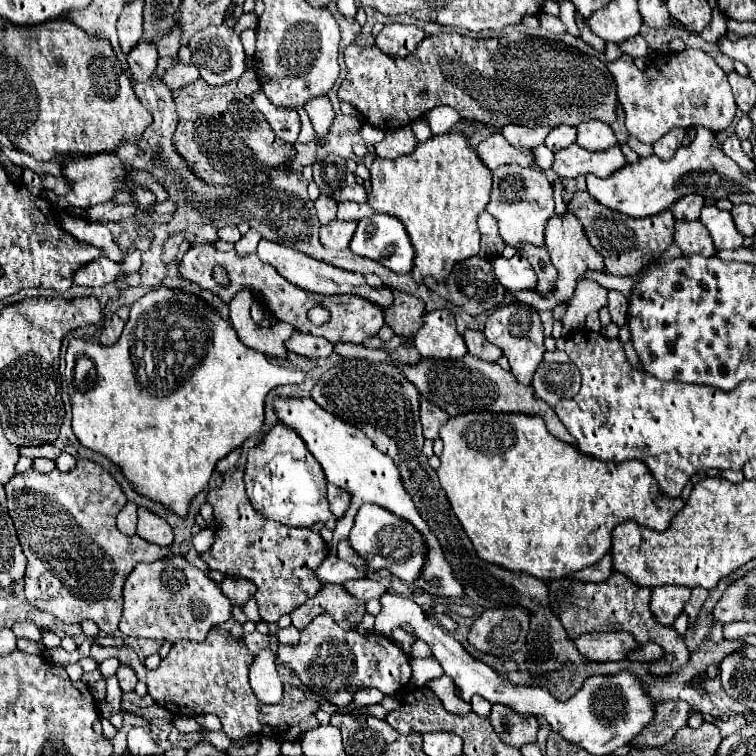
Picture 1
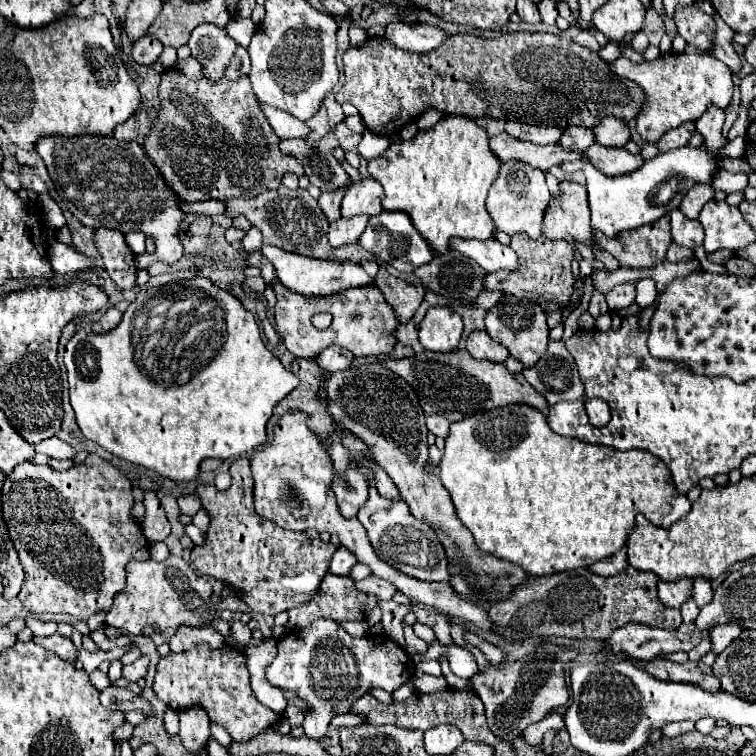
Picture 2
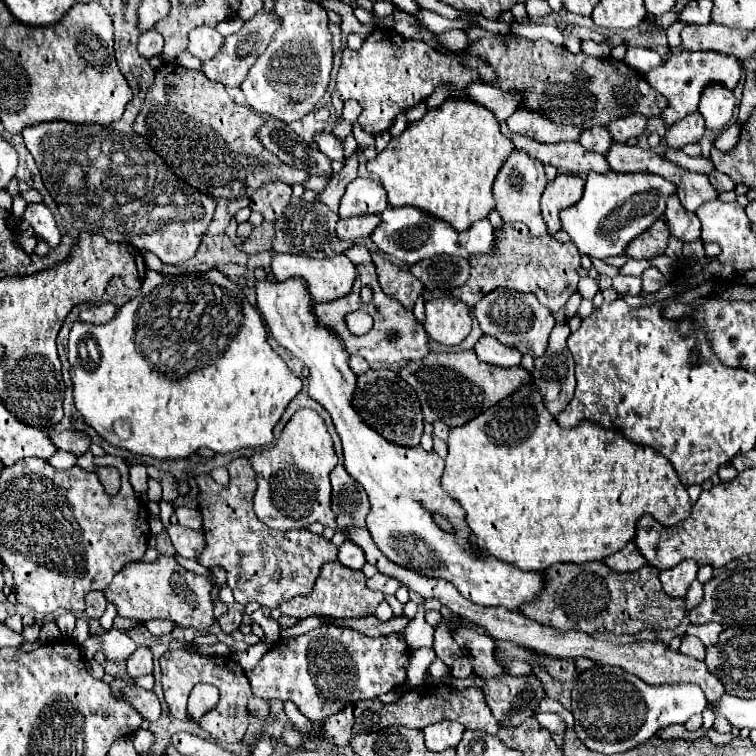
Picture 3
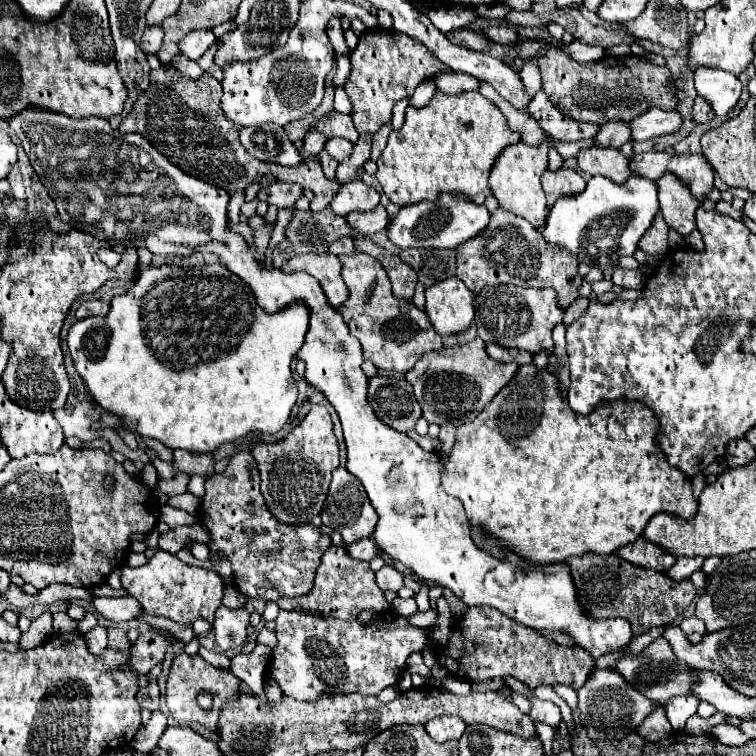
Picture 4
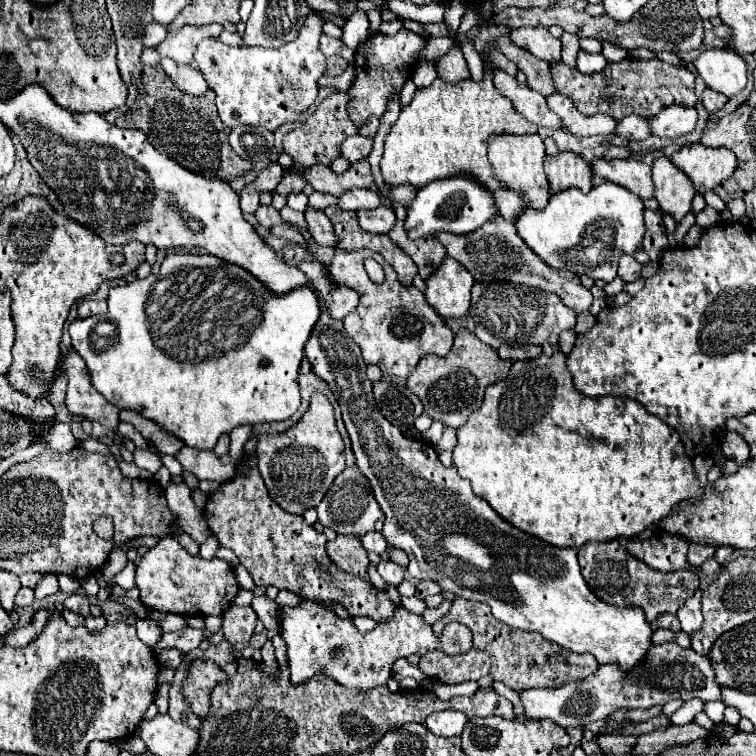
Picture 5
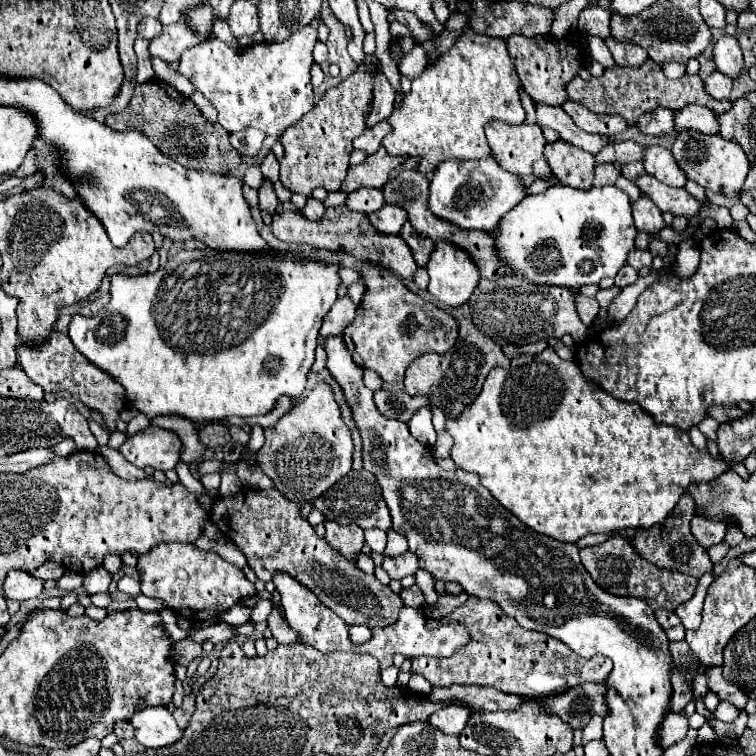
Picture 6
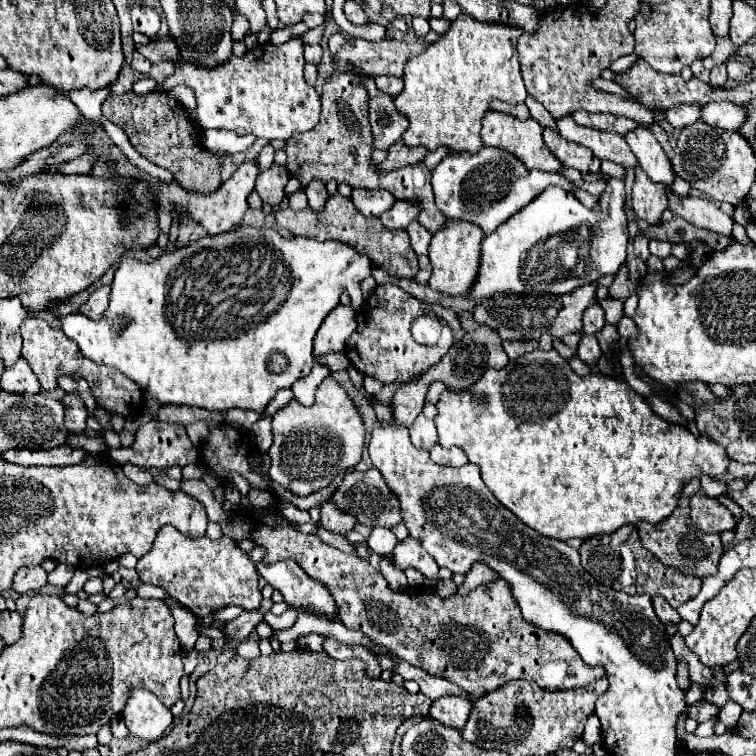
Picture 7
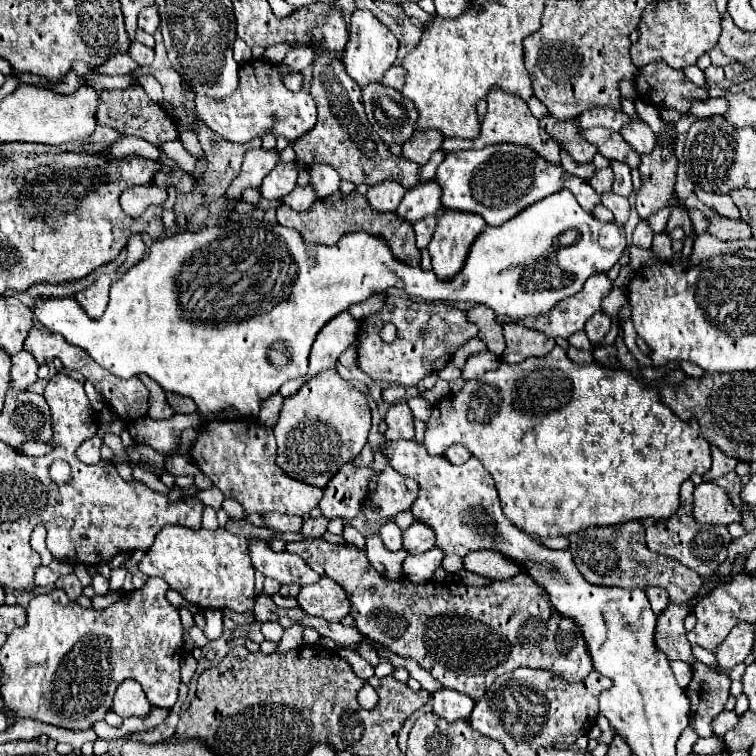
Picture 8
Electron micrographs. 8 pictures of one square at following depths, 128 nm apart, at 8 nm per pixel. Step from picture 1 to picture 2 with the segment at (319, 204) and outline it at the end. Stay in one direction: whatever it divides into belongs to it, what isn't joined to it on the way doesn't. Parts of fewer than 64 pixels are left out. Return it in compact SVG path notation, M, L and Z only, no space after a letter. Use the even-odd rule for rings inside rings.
M336 188L336 192L320 194L320 198L318 198L318 204L320 204L320 208L324 208L324 214L326 214L326 218L330 222L336 220L336 218L340 218L340 202L342 202L342 196L344 196L344 190L342 188Z

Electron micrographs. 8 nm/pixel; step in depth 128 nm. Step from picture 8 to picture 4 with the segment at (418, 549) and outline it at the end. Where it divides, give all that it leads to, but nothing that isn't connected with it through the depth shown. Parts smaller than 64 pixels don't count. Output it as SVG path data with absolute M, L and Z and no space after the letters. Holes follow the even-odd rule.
M382 566L378 572L376 572L376 584L382 588L382 590L394 590L394 592L398 592L402 586L404 586L404 582L402 582L404 578L402 578L402 574L394 568L394 566Z

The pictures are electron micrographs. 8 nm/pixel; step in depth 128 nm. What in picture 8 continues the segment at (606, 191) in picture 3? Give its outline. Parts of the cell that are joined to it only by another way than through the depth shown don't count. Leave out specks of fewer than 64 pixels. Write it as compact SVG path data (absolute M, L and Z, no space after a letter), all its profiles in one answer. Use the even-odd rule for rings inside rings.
M614 160L610 164L612 164L612 170L614 170L612 190L616 194L620 194L620 196L630 196L630 192L632 192L632 178L630 178L628 164L616 164ZM562 190L562 192L556 192L552 196L548 196L546 200L540 200L532 206L528 206L524 212L520 212L520 216L514 216L512 220L504 222L502 226L486 226L484 232L480 232L480 236L476 238L476 242L472 244L472 252L468 252L468 260L464 262L464 268L452 278L452 280L440 280L436 278L436 274L432 270L424 270L422 266L408 266L404 264L402 260L396 260L392 250L388 248L388 242L380 236L372 236L368 232L354 232L354 234L344 234L340 238L338 244L334 246L324 246L324 244L306 244L302 240L302 236L292 230L292 228L284 228L280 224L268 224L264 220L254 220L250 216L240 216L238 220L232 220L230 224L226 226L212 226L212 228L202 228L198 232L176 232L174 236L168 236L164 240L156 240L152 244L152 250L148 250L148 254L134 266L130 268L120 280L116 280L112 284L112 292L110 292L110 302L106 306L106 312L102 318L98 320L92 320L88 318L88 314L84 312L84 308L80 308L78 300L74 298L64 298L64 300L48 300L48 298L42 298L42 300L36 300L34 302L34 318L36 322L52 332L52 334L62 334L70 344L74 346L80 346L84 348L92 358L94 362L98 362L102 368L106 368L108 372L112 372L114 376L118 378L130 378L130 376L136 376L140 372L148 374L150 378L154 378L166 392L174 392L174 394L182 394L182 396L190 396L196 406L198 406L198 412L202 416L208 416L208 414L214 414L214 412L220 412L224 408L236 408L242 416L258 416L258 410L260 410L260 400L272 396L288 378L298 378L298 376L304 376L306 370L308 370L308 354L310 354L310 348L312 348L312 342L314 338L318 336L318 332L332 320L336 318L338 314L342 314L344 310L348 310L348 306L352 304L360 304L364 300L368 300L370 296L374 294L384 294L388 288L400 288L404 290L408 296L418 296L418 298L424 298L424 300L430 300L430 302L436 302L436 300L442 300L442 302L462 302L462 300L468 300L468 302L474 302L474 304L486 304L490 306L496 316L510 316L510 318L536 318L536 316L542 316L542 314L548 314L552 312L552 308L556 308L556 304L560 304L560 300L564 300L566 296L572 296L576 292L582 290L584 282L594 276L594 274L600 274L600 272L608 272L622 256L626 248L626 238L624 238L624 228L618 226L616 222L610 222L610 224L604 224L604 222L598 222L596 218L592 218L590 214L584 214L584 210L580 208L578 200L572 196L572 192L568 190ZM272 352L280 352L286 356L286 362L282 364L272 364L270 360L270 354Z

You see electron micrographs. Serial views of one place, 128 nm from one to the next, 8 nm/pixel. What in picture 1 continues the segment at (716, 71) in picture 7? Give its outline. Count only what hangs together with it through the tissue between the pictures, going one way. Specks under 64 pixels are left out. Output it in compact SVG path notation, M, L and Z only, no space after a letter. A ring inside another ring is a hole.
M674 128L672 132L664 134L660 140L654 142L654 154L662 160L670 160L674 152L680 148L684 136L686 136L686 128Z

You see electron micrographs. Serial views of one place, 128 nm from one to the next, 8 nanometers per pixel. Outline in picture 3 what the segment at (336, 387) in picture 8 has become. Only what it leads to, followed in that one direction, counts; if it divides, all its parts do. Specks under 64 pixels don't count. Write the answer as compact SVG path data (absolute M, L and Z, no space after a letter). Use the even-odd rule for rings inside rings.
M310 408L298 410L284 426L280 438L272 448L250 456L250 464L256 472L258 490L254 494L254 512L270 528L292 530L308 528L312 522L320 522L334 530L340 530L330 510L330 472L338 464L338 456L332 446L332 438L324 420Z

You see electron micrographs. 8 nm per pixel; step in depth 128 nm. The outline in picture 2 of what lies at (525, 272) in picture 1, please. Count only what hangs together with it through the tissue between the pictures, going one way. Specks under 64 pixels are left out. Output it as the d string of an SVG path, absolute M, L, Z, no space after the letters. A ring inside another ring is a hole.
M494 236L488 238L488 240L452 238L450 240L450 250L460 252L462 256L476 260L486 272L516 270L518 268L518 260L516 260L516 254L512 252L512 248L500 244Z

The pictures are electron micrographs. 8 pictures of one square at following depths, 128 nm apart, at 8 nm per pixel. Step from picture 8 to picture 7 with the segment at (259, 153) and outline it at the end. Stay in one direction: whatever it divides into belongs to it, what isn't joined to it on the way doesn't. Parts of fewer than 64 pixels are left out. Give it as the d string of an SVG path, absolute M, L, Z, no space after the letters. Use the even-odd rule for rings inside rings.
M256 160L244 162L244 164L240 164L238 170L230 176L230 180L226 180L224 184L220 184L218 190L212 192L212 194L208 194L208 196L202 196L202 194L198 194L198 192L190 192L190 190L178 186L176 182L154 186L154 184L148 184L146 180L142 180L142 182L134 188L136 198L138 198L136 210L138 210L138 212L144 212L144 210L148 208L150 200L148 200L148 196L146 196L144 190L152 190L152 192L158 194L160 210L166 208L166 210L190 212L190 216L208 230L208 234L222 234L222 232L228 232L228 230L232 230L236 224L242 222L242 216L244 216L244 212L248 210L246 198L248 198L248 194L254 190L254 182L256 182L258 174L260 174L260 168L258 168L258 162L256 162Z

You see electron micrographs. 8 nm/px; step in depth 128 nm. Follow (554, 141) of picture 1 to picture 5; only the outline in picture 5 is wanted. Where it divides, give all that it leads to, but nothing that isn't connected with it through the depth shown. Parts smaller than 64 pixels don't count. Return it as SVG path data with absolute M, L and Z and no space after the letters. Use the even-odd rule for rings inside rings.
M636 114L620 120L616 132L626 140L646 140L652 136L652 132L648 132L648 118L642 118Z

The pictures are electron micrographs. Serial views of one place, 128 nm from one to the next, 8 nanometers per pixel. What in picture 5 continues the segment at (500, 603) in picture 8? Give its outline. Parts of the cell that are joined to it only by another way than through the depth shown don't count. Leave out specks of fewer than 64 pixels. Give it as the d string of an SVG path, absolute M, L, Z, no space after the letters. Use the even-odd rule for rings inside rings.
M242 460L236 466L236 476L222 484L222 488L210 494L206 504L206 518L210 532L228 546L238 556L240 564L250 572L256 586L276 586L302 594L310 600L336 600L348 608L348 616L366 616L374 622L384 622L392 618L396 604L390 596L378 590L370 580L360 580L358 576L348 576L332 564L326 554L326 536L316 532L304 522L302 516L284 512L270 496L264 480L256 468L256 462ZM456 598L452 602L448 622L462 622L470 626L474 630L474 646L460 656L442 656L440 652L428 652L420 658L418 668L440 684L458 684L464 680L480 680L484 676L490 676L492 680L504 682L512 690L520 692L526 688L560 688L568 682L582 680L600 668L592 654L574 654L554 642L544 640L538 632L524 632L508 628L508 624L500 624L500 620L492 616L490 608L480 602L464 602L462 598Z

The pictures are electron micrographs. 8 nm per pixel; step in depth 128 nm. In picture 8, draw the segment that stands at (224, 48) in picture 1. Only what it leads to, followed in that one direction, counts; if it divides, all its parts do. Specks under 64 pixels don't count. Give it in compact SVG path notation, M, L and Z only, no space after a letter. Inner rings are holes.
M134 42L134 44L130 46L128 54L130 54L130 58L132 58L134 62L138 62L140 66L148 66L148 64L152 64L152 60L154 60L152 48L146 48L146 46L140 44L140 42Z

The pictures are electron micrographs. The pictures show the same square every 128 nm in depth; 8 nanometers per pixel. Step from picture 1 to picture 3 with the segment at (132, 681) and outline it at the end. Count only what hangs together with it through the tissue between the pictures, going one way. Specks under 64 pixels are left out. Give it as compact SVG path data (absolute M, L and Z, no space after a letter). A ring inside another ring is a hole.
M138 646L134 654L126 660L126 670L130 678L140 678L144 674L152 674L154 668L154 656L148 646Z

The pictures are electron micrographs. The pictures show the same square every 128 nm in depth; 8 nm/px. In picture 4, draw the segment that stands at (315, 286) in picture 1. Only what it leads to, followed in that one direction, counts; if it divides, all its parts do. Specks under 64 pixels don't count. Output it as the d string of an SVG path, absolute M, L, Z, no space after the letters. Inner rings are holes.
M304 254L304 256L294 256L292 260L288 260L282 270L286 272L296 272L296 270L304 270L308 274L312 274L324 294L328 296L328 302L334 308L340 308L340 304L344 304L344 300L348 300L348 288L340 276L340 260L334 254Z

